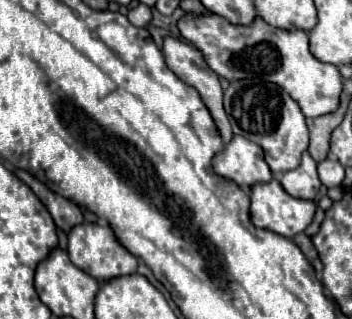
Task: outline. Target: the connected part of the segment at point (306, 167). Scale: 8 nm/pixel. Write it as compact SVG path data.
M303 153L301 163L295 169L279 175L279 183L291 197L315 199L321 187L321 181L317 177L317 163L311 159L309 153Z

